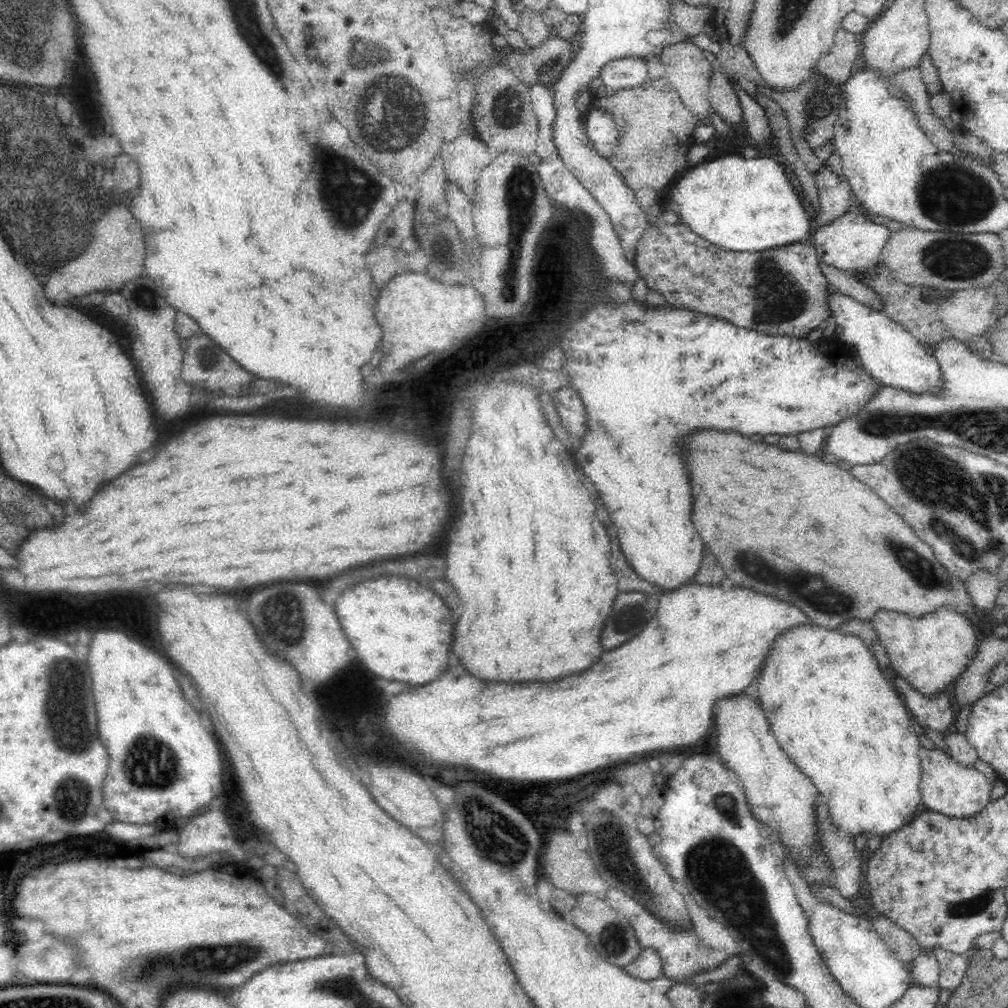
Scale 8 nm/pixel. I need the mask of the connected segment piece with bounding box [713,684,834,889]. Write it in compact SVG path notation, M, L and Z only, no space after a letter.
M749 684L742 692L739 692L735 695L730 695L730 698L722 698L722 700L718 700L716 704L714 704L713 708L713 722L714 722L714 730L716 730L716 746L718 746L718 754L721 756L721 759L724 762L724 767L732 773L732 775L738 776L740 782L742 782L742 791L743 795L749 808L750 814L755 818L756 821L761 822L764 826L768 826L770 828L770 832L778 838L777 842L780 842L786 850L786 854L792 863L792 866L796 868L797 874L799 877L804 880L804 882L809 886L810 889L817 886L817 888L833 888L832 883L830 883L830 878L834 876L834 865L832 864L832 860L830 860L830 856L824 853L824 849L822 849L822 845L818 843L818 827L816 822L816 806L820 800L819 792L816 786L812 784L812 780L808 778L802 771L790 760L790 757L784 752L784 749L778 744L777 738L774 736L772 729L770 728L770 723L768 722L768 717L766 717L766 713L764 713L764 707L759 704L758 698L754 698L752 694L750 694L750 686Z

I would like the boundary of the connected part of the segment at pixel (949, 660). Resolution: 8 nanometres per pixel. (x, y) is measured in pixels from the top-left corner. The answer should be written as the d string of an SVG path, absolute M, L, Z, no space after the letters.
M939 606L921 617L880 610L872 616L872 624L886 648L888 658L898 674L902 675L918 692L933 695L951 686L970 664L976 654L978 638L970 617L952 609Z

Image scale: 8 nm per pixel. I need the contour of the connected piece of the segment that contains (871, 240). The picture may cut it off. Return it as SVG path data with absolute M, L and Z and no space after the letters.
M852 194L852 199L854 199L854 204L849 205L849 209L842 215L840 218L836 218L834 220L834 224L830 224L830 226L824 226L825 228L817 228L816 235L814 237L815 240L815 249L817 252L817 258L822 259L826 264L829 264L830 266L836 267L838 270L843 270L843 271L851 271L851 272L856 272L856 273L869 273L874 267L877 267L877 264L881 262L881 254L882 250L884 250L884 246L886 246L886 243L888 240L890 240L890 237L892 235L892 232L890 232L886 227L878 225L876 222L872 221L871 219L868 219L869 212L868 210L864 209L862 207L862 203L860 203L858 200L855 200L853 198Z

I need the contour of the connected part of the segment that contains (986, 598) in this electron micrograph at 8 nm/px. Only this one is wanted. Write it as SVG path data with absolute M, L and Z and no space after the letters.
M976 572L968 578L965 589L973 608L980 612L990 612L996 606L999 586L998 579L991 572Z

